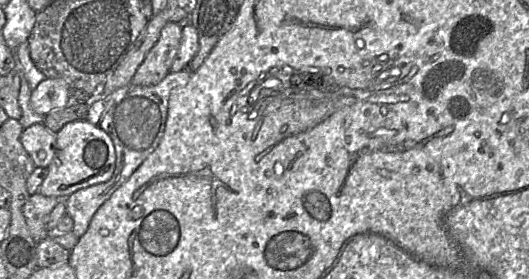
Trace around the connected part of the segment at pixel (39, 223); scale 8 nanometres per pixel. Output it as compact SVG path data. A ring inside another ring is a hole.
M39 192L28 197L23 207L23 215L35 243L38 244L50 235L45 226L47 216L59 200L64 199L44 196Z

